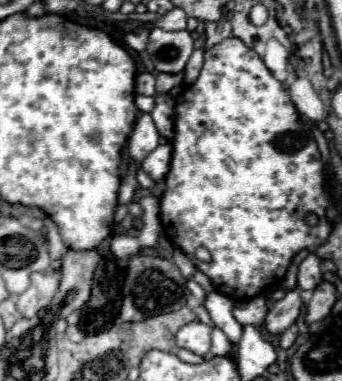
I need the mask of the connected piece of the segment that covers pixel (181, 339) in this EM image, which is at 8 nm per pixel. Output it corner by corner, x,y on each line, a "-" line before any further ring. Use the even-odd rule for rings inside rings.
193,321
183,325
177,335
177,347
183,347
195,355
207,355
211,349
211,327
201,323
201,321

